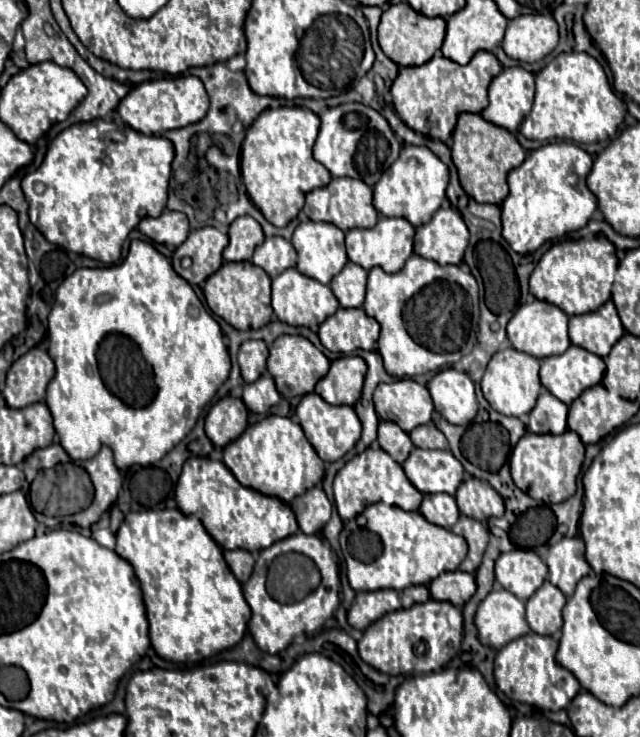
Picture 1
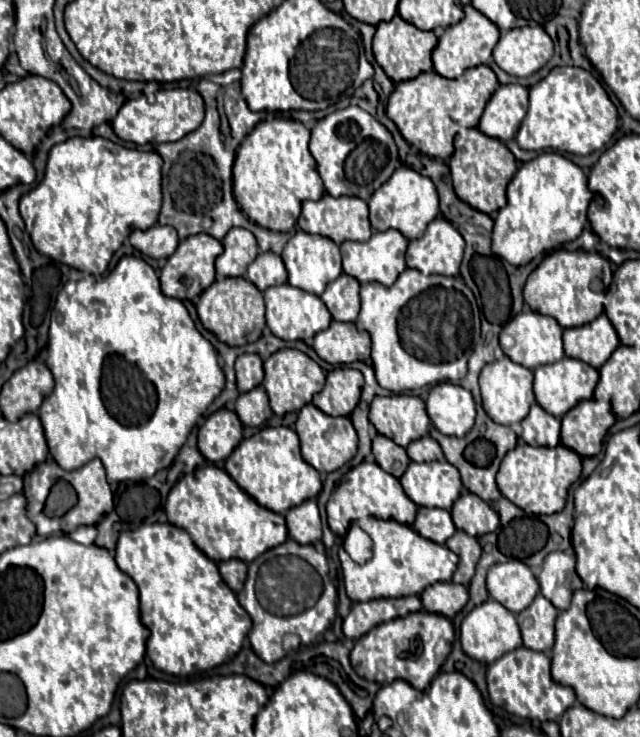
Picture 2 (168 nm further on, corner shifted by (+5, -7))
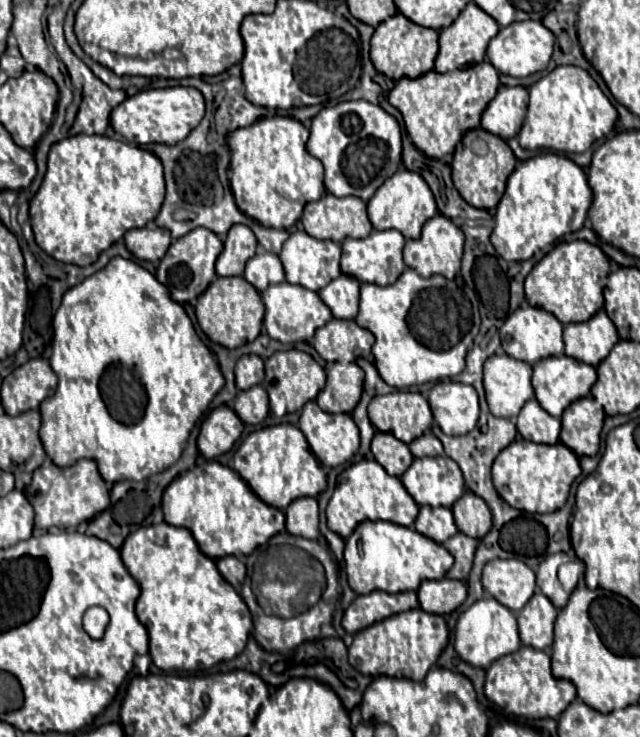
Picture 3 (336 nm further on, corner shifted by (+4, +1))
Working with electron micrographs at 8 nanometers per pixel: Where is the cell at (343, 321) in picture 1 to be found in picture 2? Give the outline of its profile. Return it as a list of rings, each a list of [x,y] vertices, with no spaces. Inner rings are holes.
[[[332,322],[314,338],[314,350],[330,364],[350,364],[354,360],[368,362],[370,334],[360,332],[354,322]]]

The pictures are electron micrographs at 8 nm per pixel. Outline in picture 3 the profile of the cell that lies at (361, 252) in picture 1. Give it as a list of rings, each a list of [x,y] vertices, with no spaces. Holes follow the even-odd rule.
[[[373,230],[367,238],[361,238],[361,240],[345,238],[341,246],[343,246],[341,272],[347,274],[347,276],[357,278],[359,282],[389,286],[405,270],[405,262],[403,262],[403,256],[401,256],[403,246],[405,246],[405,238],[397,230]]]

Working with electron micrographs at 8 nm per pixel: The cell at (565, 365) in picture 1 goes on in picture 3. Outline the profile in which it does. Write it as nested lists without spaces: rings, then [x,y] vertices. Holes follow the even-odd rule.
[[[551,356],[551,358],[543,358],[533,366],[533,388],[535,388],[535,398],[537,402],[555,418],[561,418],[563,410],[589,394],[591,386],[597,380],[597,372],[593,366],[583,364],[575,358],[569,356]]]

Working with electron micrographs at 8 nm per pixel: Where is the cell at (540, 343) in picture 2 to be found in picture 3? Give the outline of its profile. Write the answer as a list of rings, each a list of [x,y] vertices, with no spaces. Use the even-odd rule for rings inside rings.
[[[521,306],[501,326],[501,344],[503,344],[503,350],[511,358],[523,360],[527,364],[535,364],[535,362],[539,362],[543,358],[561,356],[563,354],[561,332],[563,332],[563,326],[553,314],[549,314],[549,312],[541,310],[541,308]]]

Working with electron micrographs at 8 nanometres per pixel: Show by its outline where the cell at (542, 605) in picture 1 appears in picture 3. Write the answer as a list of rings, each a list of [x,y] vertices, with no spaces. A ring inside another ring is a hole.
[[[535,592],[533,598],[523,606],[523,610],[517,612],[519,622],[519,636],[525,646],[545,650],[553,644],[553,624],[557,618],[557,610],[543,596],[541,592]]]

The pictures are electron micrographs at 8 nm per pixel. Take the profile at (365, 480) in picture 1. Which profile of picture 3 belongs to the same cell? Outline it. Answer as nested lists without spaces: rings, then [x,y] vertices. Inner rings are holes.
[[[361,460],[351,464],[339,478],[339,484],[327,506],[327,526],[341,538],[351,536],[357,524],[365,520],[387,520],[405,528],[411,528],[419,514],[419,506],[409,496],[399,478],[389,476],[375,460]]]

